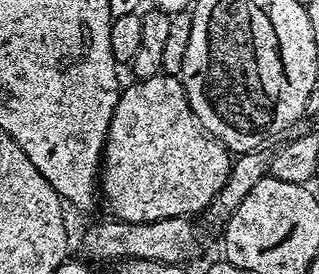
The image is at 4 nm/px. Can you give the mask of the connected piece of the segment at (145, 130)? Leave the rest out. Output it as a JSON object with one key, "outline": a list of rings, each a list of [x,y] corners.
{"outline":[[[160,74],[135,80],[120,91],[109,124],[101,161],[101,200],[107,203],[111,211],[108,213],[114,219],[125,222],[157,222],[161,218],[178,216],[191,218],[194,212],[210,209],[230,176],[232,161],[232,153],[221,141],[210,136],[193,114],[180,77]]]}

